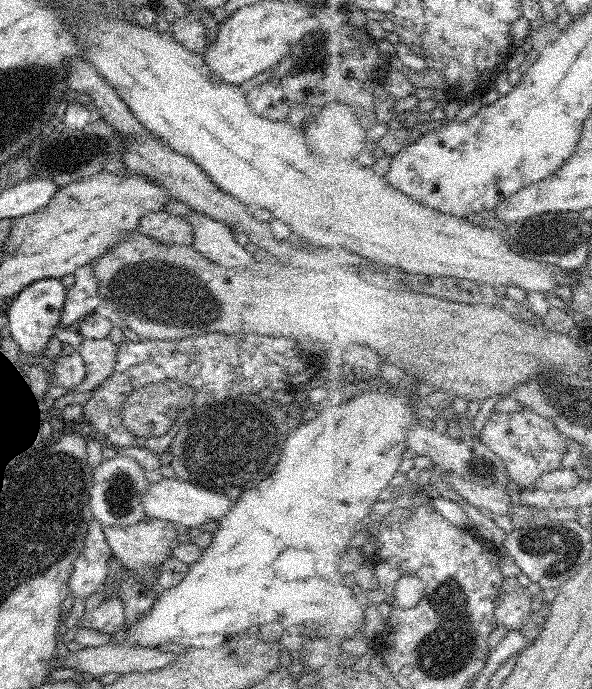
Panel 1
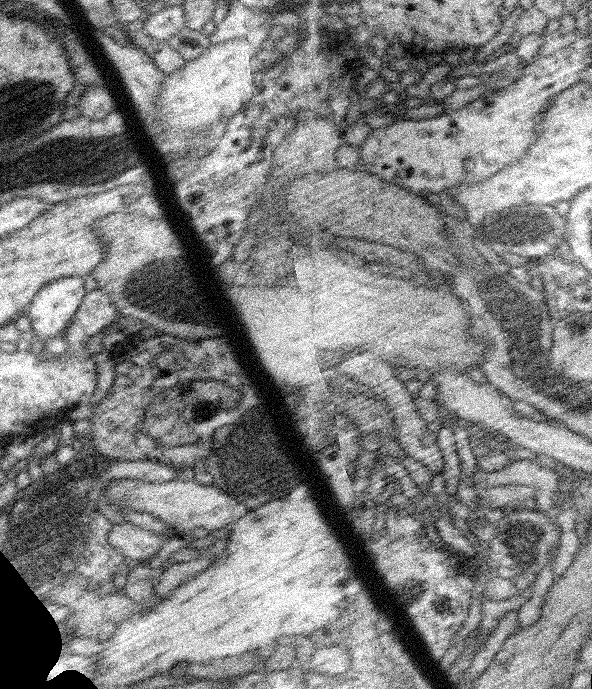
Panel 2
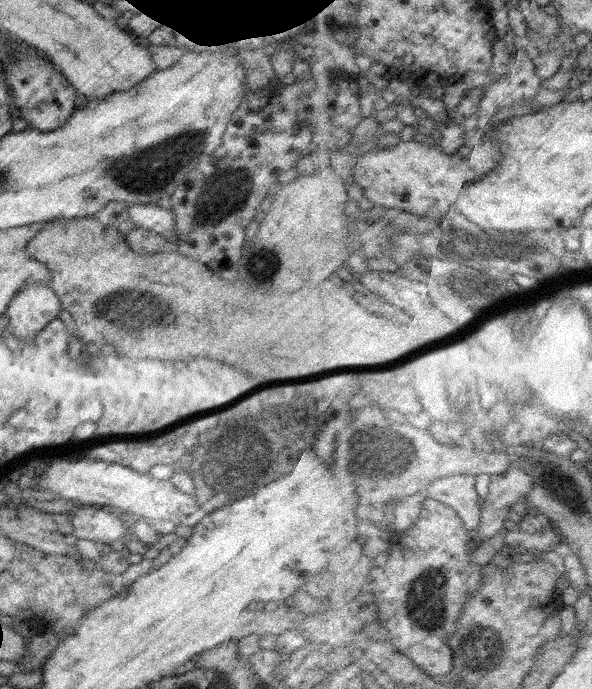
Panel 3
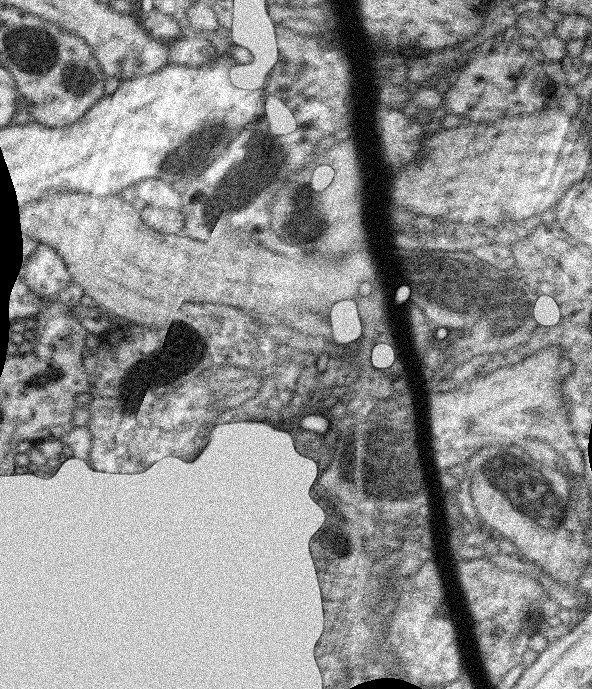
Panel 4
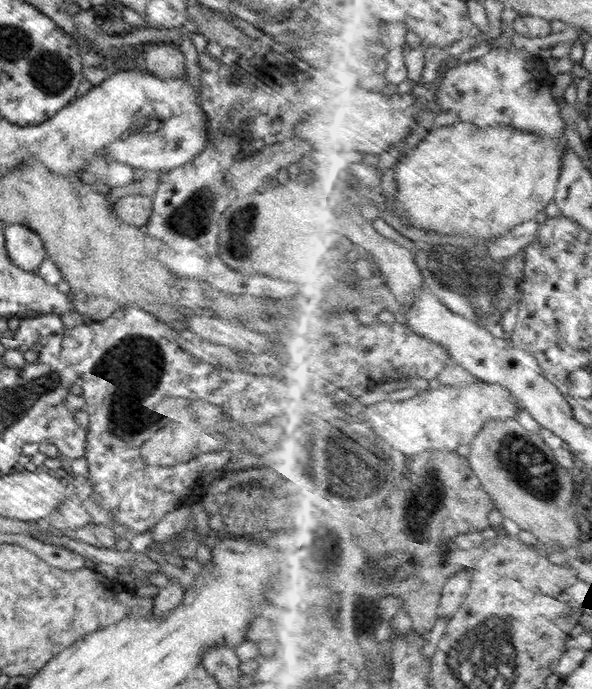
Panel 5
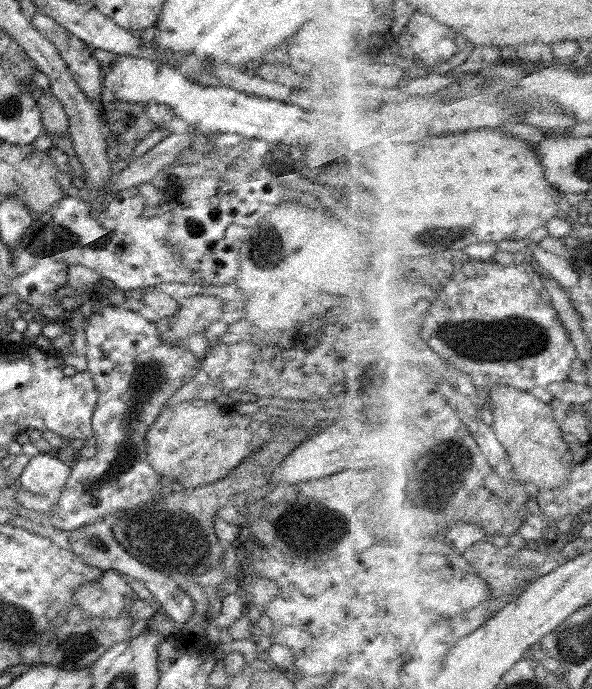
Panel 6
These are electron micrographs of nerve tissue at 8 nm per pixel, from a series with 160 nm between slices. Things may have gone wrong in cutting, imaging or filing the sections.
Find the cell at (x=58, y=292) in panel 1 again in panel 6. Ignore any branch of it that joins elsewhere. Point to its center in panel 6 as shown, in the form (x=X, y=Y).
(x=12, y=220)

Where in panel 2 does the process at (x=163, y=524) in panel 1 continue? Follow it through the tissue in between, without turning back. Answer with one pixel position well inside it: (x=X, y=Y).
(x=133, y=543)

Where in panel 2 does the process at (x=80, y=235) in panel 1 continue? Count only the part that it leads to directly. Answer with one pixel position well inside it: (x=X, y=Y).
(x=60, y=244)

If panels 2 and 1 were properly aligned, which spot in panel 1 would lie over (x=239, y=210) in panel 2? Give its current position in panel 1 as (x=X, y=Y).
(x=259, y=181)

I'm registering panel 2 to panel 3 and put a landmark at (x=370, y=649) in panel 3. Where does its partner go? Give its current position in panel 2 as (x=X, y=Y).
(x=392, y=676)

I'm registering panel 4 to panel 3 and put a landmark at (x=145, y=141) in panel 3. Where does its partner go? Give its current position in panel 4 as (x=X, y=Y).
(x=170, y=128)

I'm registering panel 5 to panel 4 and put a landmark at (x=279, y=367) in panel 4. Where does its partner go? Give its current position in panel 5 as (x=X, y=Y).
(x=234, y=390)

